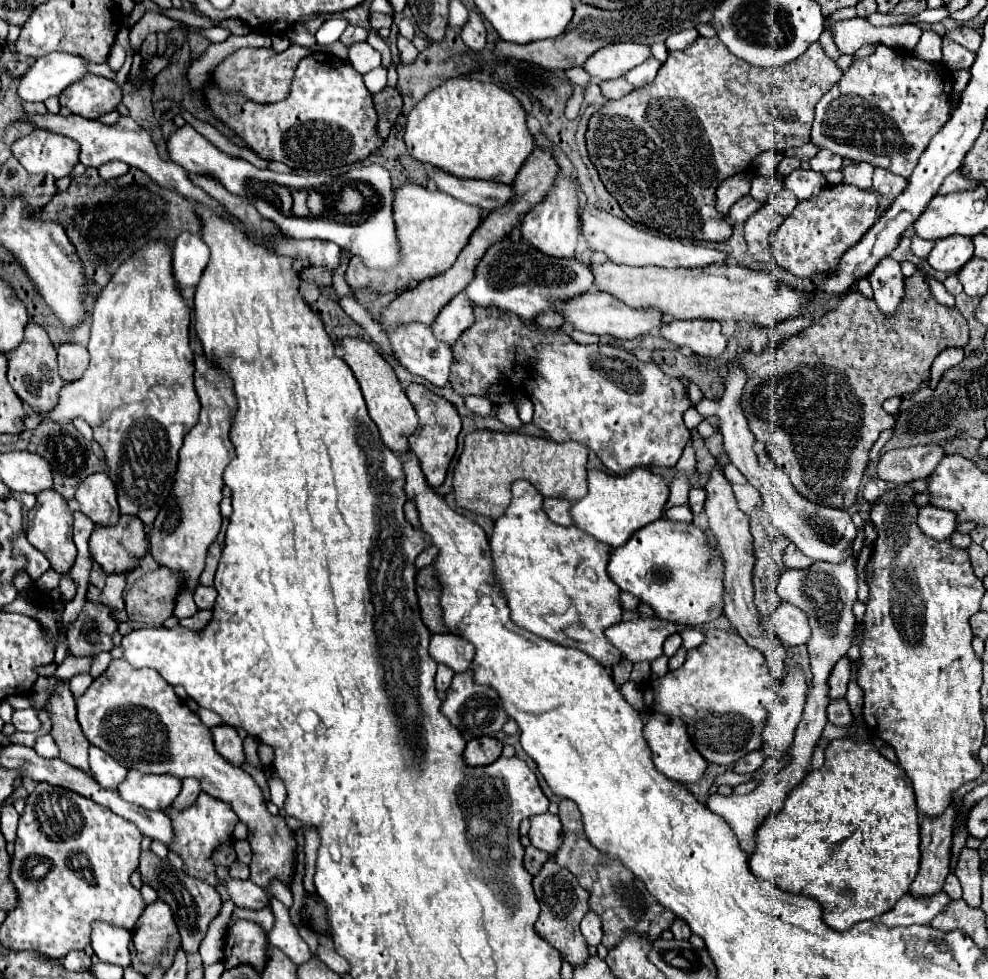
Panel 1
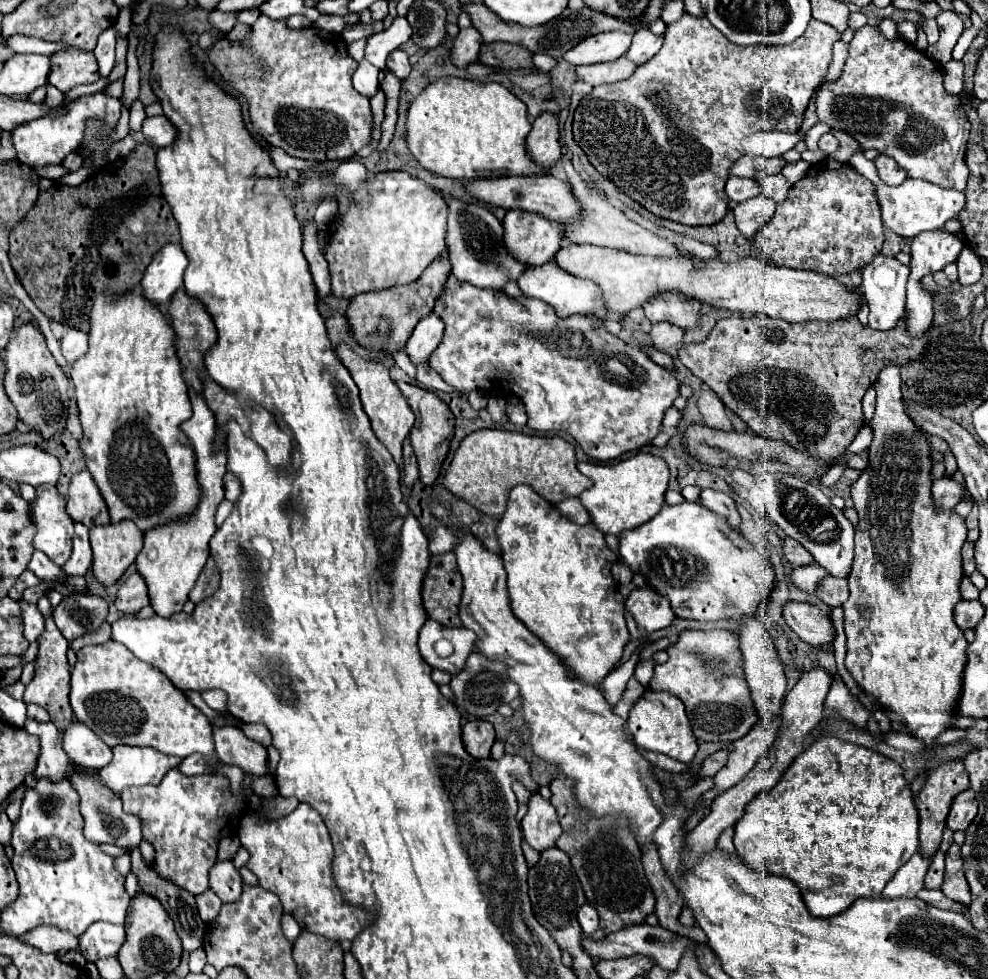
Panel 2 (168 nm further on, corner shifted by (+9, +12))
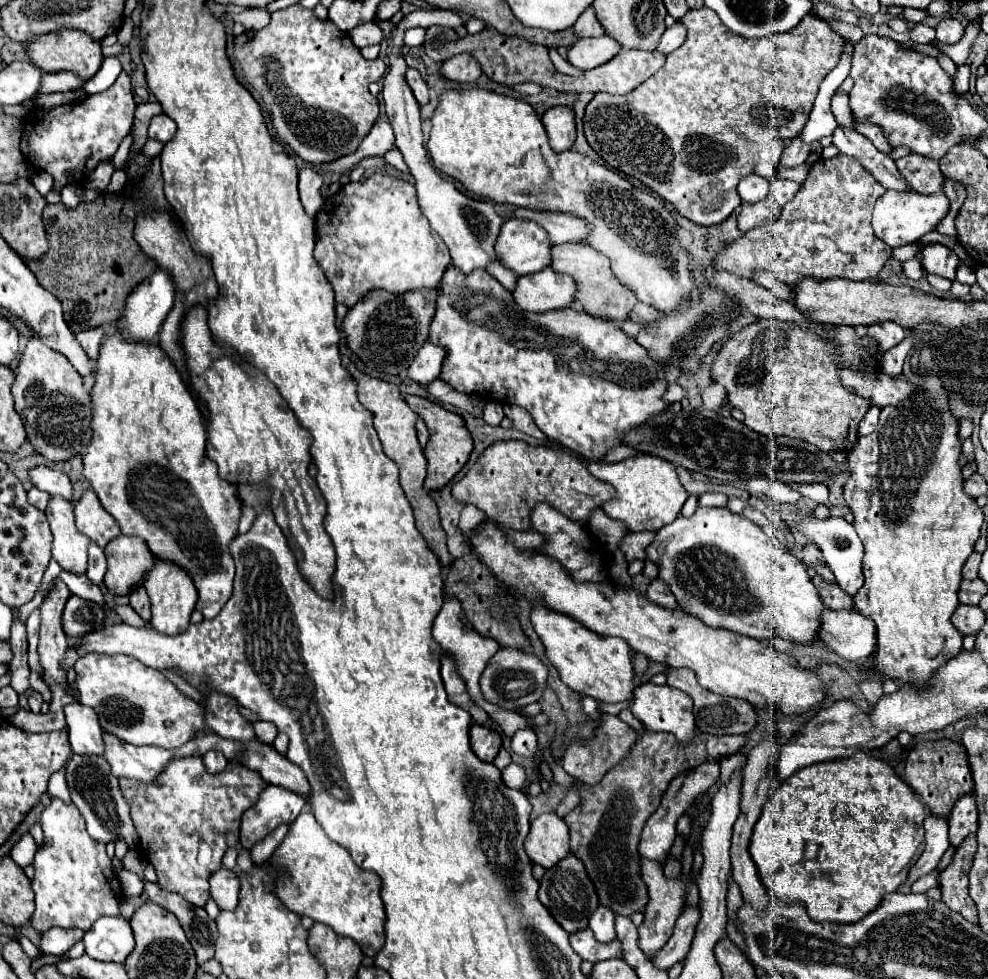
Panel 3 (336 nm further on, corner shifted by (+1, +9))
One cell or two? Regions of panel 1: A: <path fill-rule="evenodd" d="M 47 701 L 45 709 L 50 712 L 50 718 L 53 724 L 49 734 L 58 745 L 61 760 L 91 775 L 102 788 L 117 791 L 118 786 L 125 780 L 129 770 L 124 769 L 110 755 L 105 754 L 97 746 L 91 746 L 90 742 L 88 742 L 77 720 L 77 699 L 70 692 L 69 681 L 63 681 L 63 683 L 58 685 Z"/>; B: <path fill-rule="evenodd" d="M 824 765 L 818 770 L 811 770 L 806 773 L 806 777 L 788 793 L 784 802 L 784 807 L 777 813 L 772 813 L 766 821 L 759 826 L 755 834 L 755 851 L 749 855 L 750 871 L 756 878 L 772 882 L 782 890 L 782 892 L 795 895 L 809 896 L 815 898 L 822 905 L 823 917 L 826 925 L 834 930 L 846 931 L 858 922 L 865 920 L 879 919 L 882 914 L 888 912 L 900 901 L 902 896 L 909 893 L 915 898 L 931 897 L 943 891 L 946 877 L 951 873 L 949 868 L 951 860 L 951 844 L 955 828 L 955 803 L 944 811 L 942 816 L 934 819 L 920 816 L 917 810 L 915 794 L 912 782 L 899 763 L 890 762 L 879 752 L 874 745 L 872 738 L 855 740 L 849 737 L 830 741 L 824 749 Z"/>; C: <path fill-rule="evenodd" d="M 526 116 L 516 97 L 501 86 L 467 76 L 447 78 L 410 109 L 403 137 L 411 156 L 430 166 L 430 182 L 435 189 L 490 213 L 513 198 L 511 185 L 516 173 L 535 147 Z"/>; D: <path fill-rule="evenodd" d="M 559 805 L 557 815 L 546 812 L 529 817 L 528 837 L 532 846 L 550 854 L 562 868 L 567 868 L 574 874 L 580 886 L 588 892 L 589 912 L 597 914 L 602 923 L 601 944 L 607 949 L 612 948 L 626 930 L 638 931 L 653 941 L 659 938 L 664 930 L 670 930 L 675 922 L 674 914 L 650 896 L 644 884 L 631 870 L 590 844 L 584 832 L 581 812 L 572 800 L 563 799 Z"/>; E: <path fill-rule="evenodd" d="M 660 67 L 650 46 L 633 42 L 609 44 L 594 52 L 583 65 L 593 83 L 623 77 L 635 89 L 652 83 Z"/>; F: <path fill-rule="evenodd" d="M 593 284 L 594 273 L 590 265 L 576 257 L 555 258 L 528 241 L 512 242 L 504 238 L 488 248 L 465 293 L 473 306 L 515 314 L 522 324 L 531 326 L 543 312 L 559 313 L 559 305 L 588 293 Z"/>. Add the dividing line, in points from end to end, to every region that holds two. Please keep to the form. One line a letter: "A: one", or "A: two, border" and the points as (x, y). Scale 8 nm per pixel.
A: two, border (90, 745), (88, 749), (88, 765), (91, 774)
B: two, border (921, 816), (918, 869), (909, 886), (909, 892)
C: two, border (431, 168), (437, 166), (463, 178), (489, 179), (510, 185)
D: two, border (557, 815), (561, 823), (562, 841), (553, 856)
E: two, border (652, 56), (630, 69), (623, 77)
F: one

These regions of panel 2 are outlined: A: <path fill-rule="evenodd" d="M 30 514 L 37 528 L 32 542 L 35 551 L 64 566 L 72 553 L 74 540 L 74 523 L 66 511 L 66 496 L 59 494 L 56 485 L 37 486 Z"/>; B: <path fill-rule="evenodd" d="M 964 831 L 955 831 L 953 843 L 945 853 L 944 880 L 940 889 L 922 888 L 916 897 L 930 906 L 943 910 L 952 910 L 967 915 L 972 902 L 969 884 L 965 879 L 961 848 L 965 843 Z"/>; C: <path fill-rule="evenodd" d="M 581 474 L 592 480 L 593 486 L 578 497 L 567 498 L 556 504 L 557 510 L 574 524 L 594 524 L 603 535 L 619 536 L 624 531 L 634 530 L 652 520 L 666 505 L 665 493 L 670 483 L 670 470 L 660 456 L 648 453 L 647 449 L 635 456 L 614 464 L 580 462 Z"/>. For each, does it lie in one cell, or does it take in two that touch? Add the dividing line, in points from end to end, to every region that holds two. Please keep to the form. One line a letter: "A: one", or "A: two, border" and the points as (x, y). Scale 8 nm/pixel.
A: one
B: two, border (940, 888), (950, 899), (967, 907)
C: two, border (578, 497), (586, 510), (592, 522)

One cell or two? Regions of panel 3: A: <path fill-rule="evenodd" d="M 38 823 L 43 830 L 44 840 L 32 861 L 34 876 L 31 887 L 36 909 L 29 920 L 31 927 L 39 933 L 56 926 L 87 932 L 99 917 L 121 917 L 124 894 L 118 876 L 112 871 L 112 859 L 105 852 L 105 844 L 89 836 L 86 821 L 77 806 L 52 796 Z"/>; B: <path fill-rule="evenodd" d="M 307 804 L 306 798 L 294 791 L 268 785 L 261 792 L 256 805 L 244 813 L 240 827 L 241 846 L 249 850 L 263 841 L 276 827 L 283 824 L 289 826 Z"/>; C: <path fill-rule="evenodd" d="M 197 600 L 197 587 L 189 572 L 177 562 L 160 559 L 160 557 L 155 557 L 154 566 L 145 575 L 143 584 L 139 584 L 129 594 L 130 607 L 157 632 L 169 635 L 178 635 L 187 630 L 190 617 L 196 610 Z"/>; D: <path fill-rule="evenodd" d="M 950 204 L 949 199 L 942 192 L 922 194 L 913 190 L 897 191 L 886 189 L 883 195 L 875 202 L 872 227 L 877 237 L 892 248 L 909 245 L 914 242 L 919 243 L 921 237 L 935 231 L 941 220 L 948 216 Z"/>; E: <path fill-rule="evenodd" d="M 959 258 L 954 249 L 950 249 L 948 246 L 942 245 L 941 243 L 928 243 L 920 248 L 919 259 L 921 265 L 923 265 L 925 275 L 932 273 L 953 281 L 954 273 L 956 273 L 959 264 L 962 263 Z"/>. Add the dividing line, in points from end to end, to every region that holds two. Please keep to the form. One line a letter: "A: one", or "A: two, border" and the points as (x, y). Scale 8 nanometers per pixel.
A: one
B: one
C: two, border (143, 584), (150, 600), (151, 618), (149, 622)
D: one
E: one

